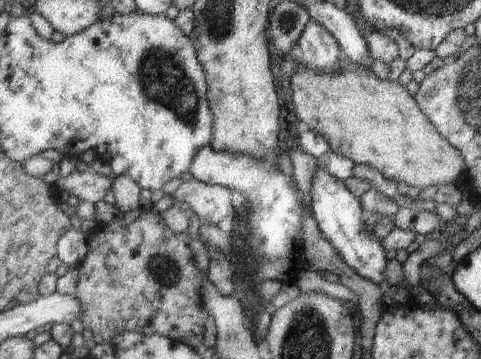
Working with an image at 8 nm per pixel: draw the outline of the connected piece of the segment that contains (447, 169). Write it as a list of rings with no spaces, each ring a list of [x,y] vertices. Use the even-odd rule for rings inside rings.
[[[350,62],[354,70],[312,72],[300,68],[290,76],[294,110],[302,126],[326,138],[330,152],[376,168],[388,180],[425,189],[433,184],[457,184],[465,172],[464,158],[434,128],[406,87],[380,79],[371,69]]]

